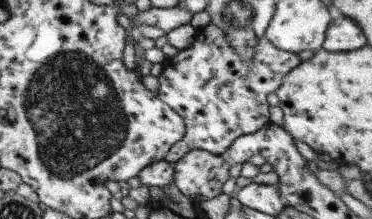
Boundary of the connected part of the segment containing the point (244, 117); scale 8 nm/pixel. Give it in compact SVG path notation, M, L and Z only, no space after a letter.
M209 22L196 30L195 37L187 48L178 50L177 54L166 58L163 62L162 71L157 76L159 82L157 98L178 113L184 124L184 135L163 155L164 161L171 164L195 148L223 156L224 151L238 136L253 134L263 128L264 124L270 122L267 94L275 92L285 73L300 63L297 53L275 48L265 38L257 39L254 47L256 54L251 61L242 61L228 43L223 31Z

